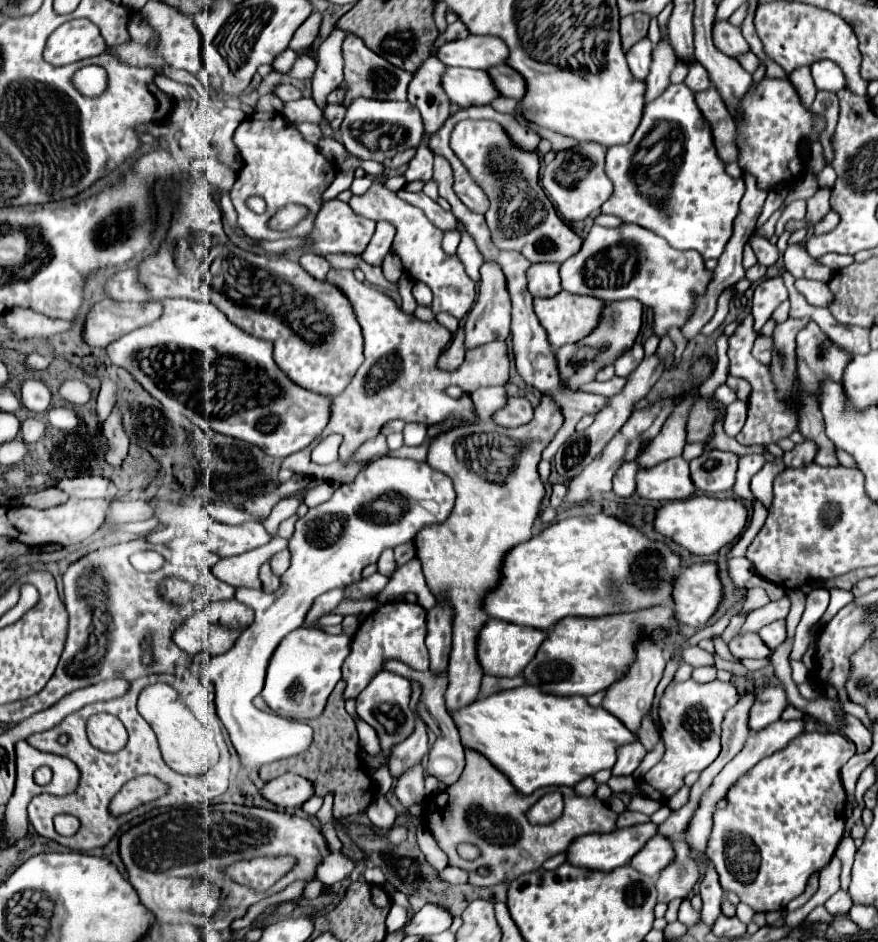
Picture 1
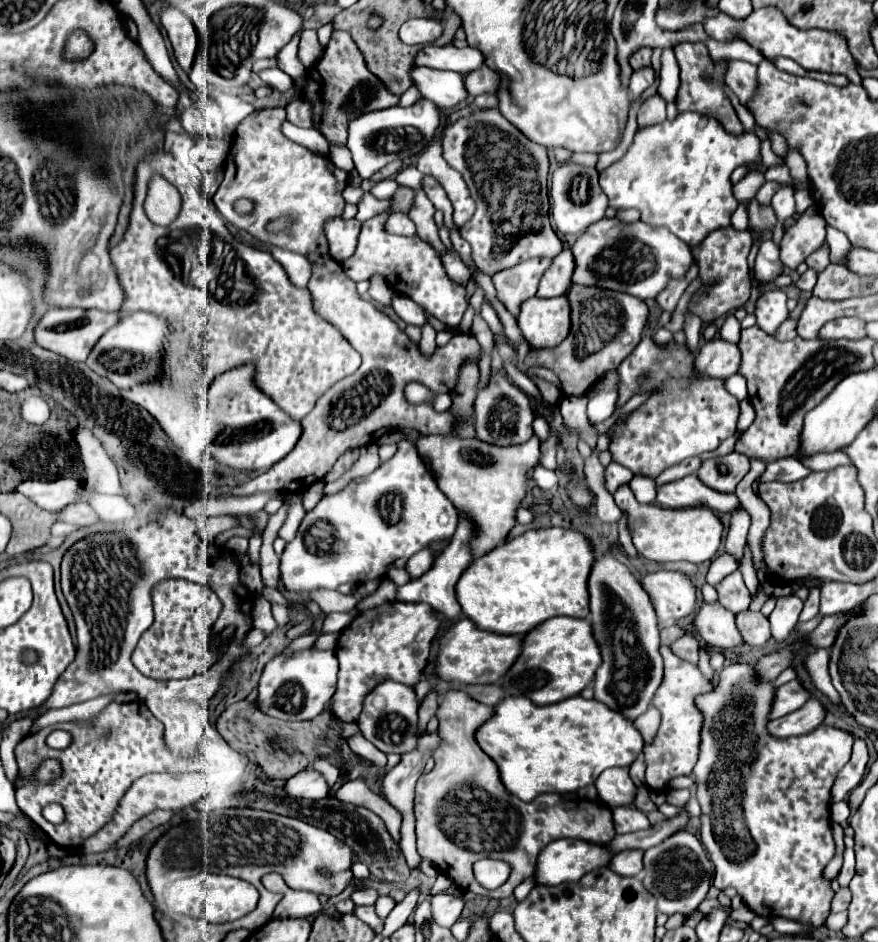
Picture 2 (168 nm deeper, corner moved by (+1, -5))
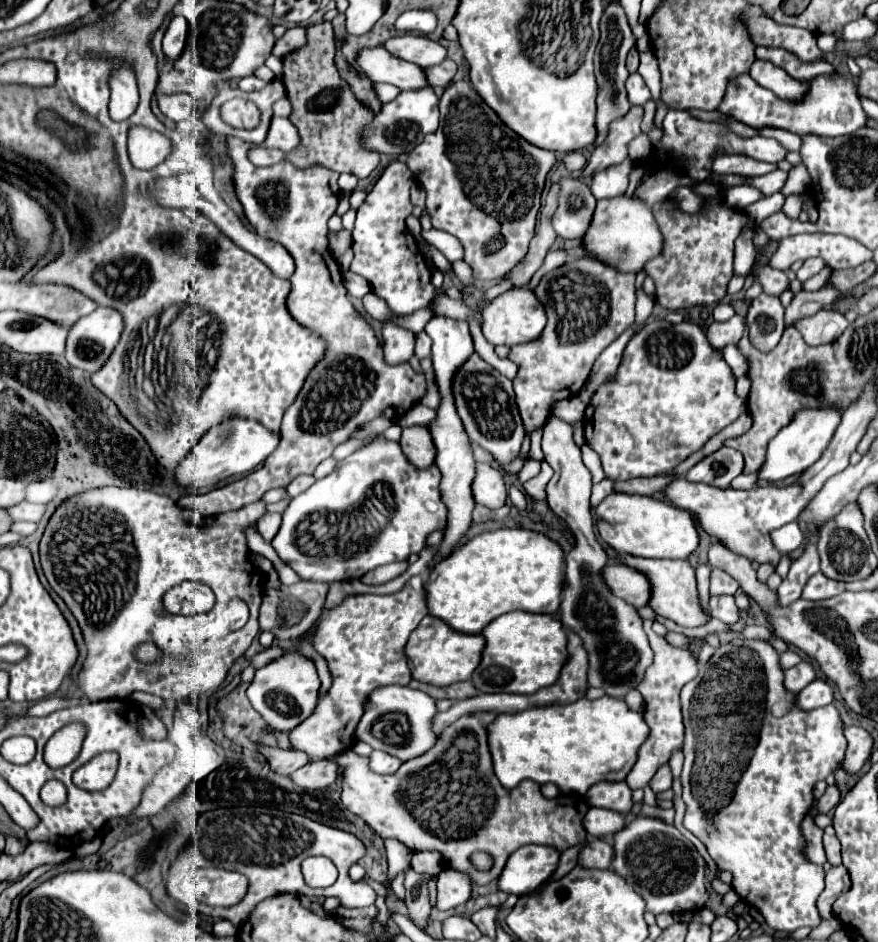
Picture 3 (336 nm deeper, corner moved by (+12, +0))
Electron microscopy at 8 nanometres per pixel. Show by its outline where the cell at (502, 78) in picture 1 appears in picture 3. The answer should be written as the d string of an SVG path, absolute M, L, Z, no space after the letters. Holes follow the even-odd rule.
M445 59L439 65L427 67L425 77L427 77L429 85L433 85L433 87L447 87L453 81L455 71L457 71L457 63L453 63L451 59Z

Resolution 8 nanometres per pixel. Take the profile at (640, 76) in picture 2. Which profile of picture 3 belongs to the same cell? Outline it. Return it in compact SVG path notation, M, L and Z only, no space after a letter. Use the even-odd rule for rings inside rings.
M639 73L629 75L627 93L629 93L629 101L633 105L645 105L651 99L651 93L649 93L649 89L647 89L647 85Z

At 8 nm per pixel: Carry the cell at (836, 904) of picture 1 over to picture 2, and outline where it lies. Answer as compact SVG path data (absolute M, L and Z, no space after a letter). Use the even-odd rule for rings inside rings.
M840 888L832 898L832 912L844 912L848 910L848 904L850 904L850 890Z

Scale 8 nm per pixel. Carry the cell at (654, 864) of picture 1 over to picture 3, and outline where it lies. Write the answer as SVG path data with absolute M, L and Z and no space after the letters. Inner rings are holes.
M593 839L579 851L577 861L581 867L587 867L587 869L591 867L607 869L611 863L611 845L605 843L603 839Z

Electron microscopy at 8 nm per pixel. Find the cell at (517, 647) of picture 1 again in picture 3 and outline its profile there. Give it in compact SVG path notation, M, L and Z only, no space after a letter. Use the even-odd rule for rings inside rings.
M425 617L419 623L419 627L409 635L409 641L405 645L405 657L409 659L409 669L413 679L437 687L447 687L457 681L467 681L471 677L471 673L479 665L483 647L485 641L481 635L459 635L443 621L435 617Z

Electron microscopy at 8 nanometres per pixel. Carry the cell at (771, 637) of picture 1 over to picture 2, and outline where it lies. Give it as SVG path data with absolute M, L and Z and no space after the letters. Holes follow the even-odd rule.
M744 610L744 612L736 614L736 624L738 624L738 630L742 632L744 642L750 646L762 648L772 638L770 622L762 612Z

